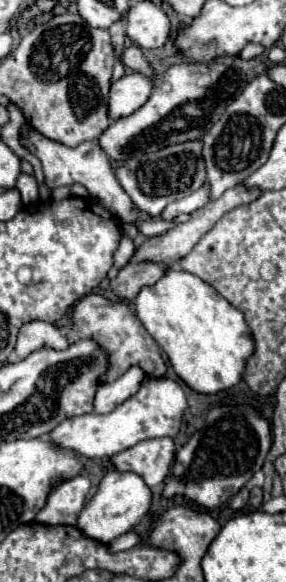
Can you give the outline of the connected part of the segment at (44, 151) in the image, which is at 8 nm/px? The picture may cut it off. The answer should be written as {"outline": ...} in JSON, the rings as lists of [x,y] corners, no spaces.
{"outline":[[[31,127],[27,129],[25,135],[21,135],[19,141],[29,153],[39,157],[39,161],[43,165],[43,173],[45,173],[45,185],[49,189],[55,189],[59,185],[81,183],[89,191],[89,197],[93,201],[97,201],[99,205],[105,205],[105,209],[109,209],[123,225],[137,225],[139,221],[151,219],[147,213],[141,213],[141,209],[137,209],[137,205],[133,205],[133,201],[129,201],[129,195],[125,193],[125,189],[121,189],[121,185],[113,173],[109,157],[105,157],[105,151],[101,149],[101,145],[97,145],[97,141],[83,141],[77,147],[67,147],[53,139],[43,137],[41,133],[37,133]]]}

